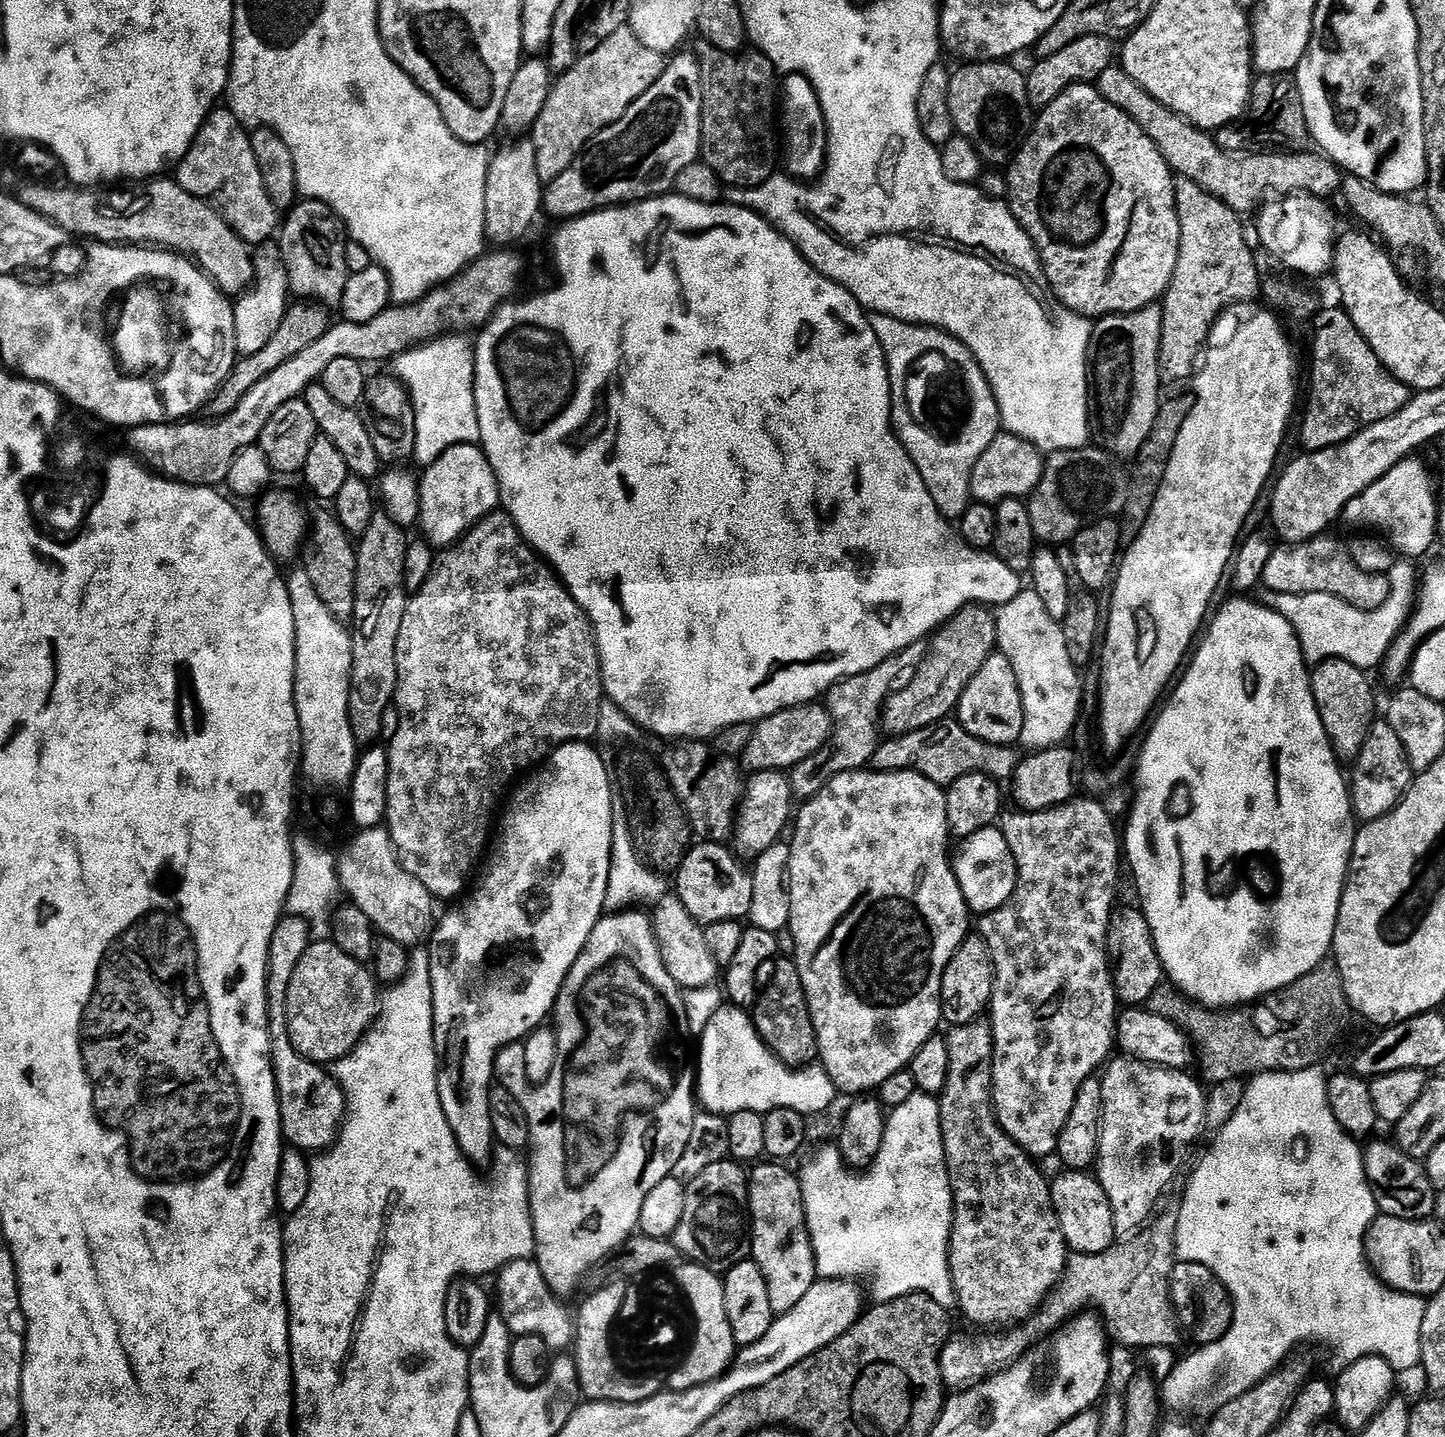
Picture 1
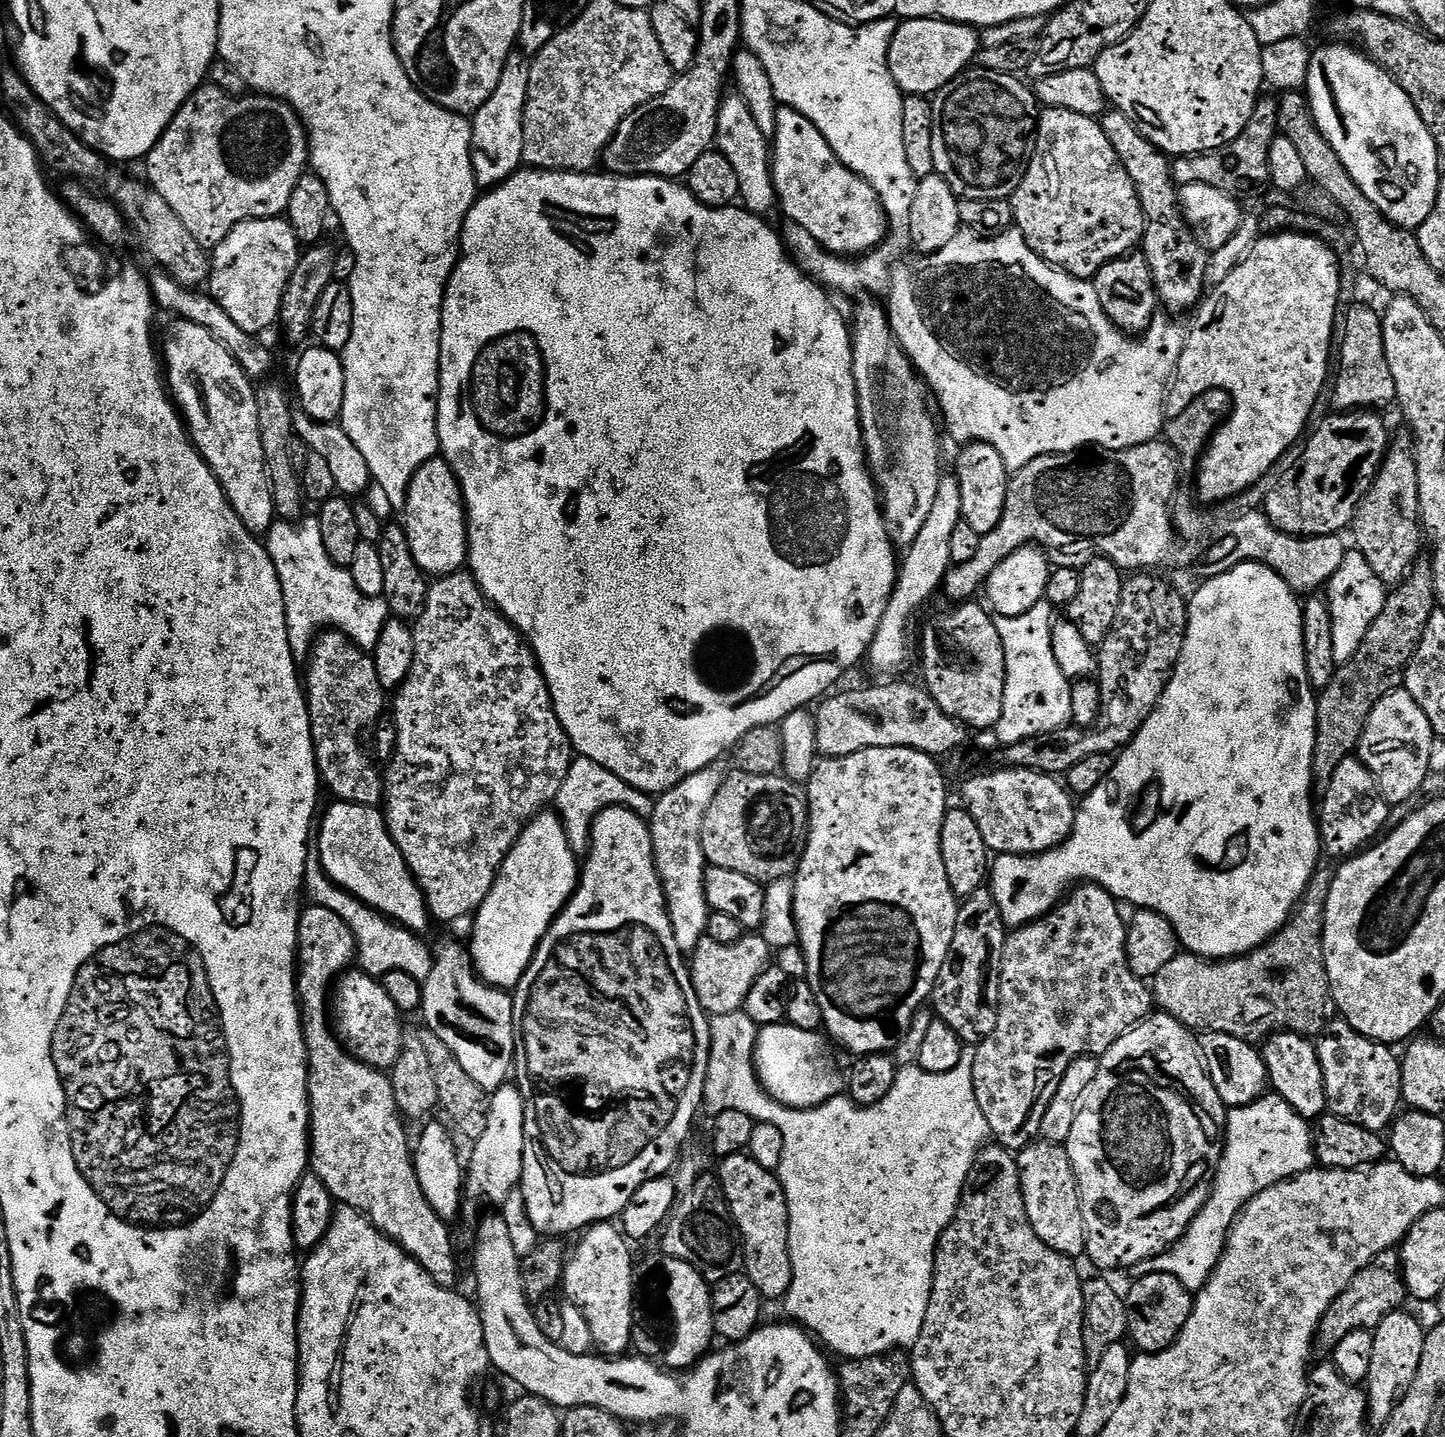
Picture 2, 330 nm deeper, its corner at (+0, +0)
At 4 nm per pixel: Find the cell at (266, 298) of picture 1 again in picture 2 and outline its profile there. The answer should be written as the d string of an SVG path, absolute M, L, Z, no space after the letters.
M284 218L267 220L244 220L221 242L211 249L212 274L210 277L210 295L226 310L235 325L253 334L263 334L271 324L280 318L280 307L284 301L284 291L288 288L296 264L302 255L302 245L296 237L296 231Z

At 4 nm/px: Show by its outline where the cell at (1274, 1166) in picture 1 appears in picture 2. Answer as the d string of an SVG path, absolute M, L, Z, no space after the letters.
M1265 1094L1260 1097L1259 1100L1255 1100L1253 1104L1247 1104L1241 1108L1233 1108L1228 1114L1228 1126L1226 1129L1226 1135L1224 1137L1224 1156L1220 1160L1220 1167L1216 1169L1216 1178L1212 1182L1212 1192L1208 1196L1208 1200L1202 1206L1202 1210L1199 1214L1192 1219L1190 1227L1184 1231L1184 1237L1181 1238L1177 1244L1173 1244L1167 1252L1164 1252L1161 1256L1153 1256L1151 1260L1144 1260L1141 1264L1136 1264L1130 1270L1133 1277L1139 1278L1141 1276L1149 1276L1157 1272L1158 1274L1170 1274L1174 1278L1178 1278L1178 1282L1182 1282L1182 1286L1186 1286L1186 1290L1190 1293L1201 1292L1206 1286L1206 1282L1211 1278L1212 1271L1216 1268L1216 1263L1220 1261L1220 1257L1224 1255L1224 1246L1228 1243L1228 1234L1232 1231L1233 1224L1236 1223L1237 1216L1244 1211L1244 1207L1249 1204L1258 1194L1262 1194L1262 1190L1266 1190L1270 1186L1274 1186L1278 1182L1283 1180L1291 1180L1293 1176L1298 1172L1307 1172L1317 1163L1316 1150L1314 1147L1314 1132L1310 1127L1309 1121L1303 1120L1297 1112L1292 1109L1288 1103L1275 1094Z

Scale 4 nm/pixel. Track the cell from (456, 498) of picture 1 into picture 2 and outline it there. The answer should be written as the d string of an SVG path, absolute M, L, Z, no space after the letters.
M442 456L427 460L415 472L408 491L406 520L402 526L407 534L408 549L425 575L432 578L461 571L468 561L467 508L463 491L451 465Z

